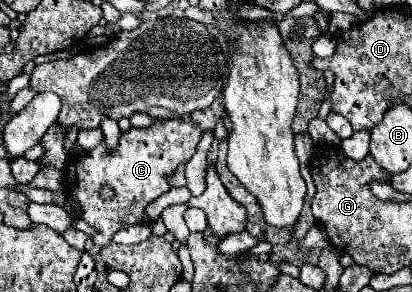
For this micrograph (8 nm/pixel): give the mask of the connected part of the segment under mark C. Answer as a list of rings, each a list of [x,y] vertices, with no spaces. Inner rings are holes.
[[[191,119],[153,121],[153,125],[145,129],[131,127],[129,131],[121,131],[115,149],[107,149],[101,141],[93,151],[71,159],[65,169],[67,193],[79,205],[81,219],[97,229],[97,235],[91,237],[95,245],[105,247],[111,243],[115,231],[147,221],[143,213],[145,207],[169,191],[165,175],[173,173],[181,163],[187,163],[195,155],[199,141],[201,127]],[[103,185],[115,191],[113,199],[107,201],[101,197]]]

